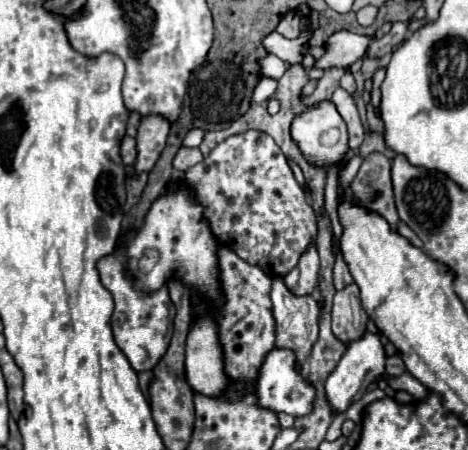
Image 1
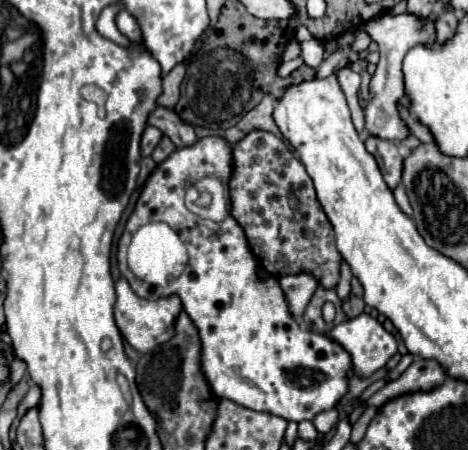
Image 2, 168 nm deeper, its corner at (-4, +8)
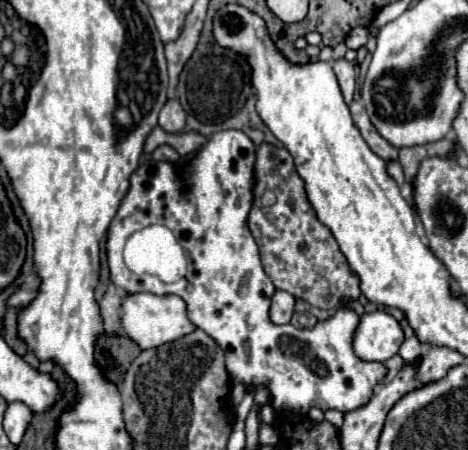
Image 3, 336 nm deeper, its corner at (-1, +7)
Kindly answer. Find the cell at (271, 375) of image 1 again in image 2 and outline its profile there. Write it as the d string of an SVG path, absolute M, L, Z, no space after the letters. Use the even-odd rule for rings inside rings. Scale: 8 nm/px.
M220 136L200 138L192 146L184 146L184 148L178 148L176 152L172 152L162 164L156 164L156 168L152 170L152 174L148 176L148 180L140 192L140 198L136 200L134 212L130 214L130 218L126 222L126 230L120 236L118 268L138 296L148 298L148 300L158 300L158 298L176 294L182 300L186 314L192 318L192 322L196 324L196 328L200 332L202 370L204 370L208 382L212 384L212 392L218 398L228 398L240 406L270 412L270 414L276 414L276 416L292 420L292 422L312 420L318 412L332 410L340 402L340 398L348 392L348 372L352 370L350 368L350 354L330 336L300 328L300 324L288 312L278 278L274 278L274 276L262 278L260 276L260 264L258 264L258 260L254 260L254 254L250 252L250 246L246 240L246 234L242 232L242 226L234 218L226 218L222 224L216 224L210 220L200 220L184 204L184 194L190 184L198 182L202 176L206 176L206 172L218 174L222 180L228 180L232 174L232 168L234 168L232 146L228 140L224 140ZM152 220L166 222L170 228L174 228L176 234L180 236L180 240L186 244L186 250L190 256L188 266L184 268L180 278L172 280L166 288L150 286L148 282L136 278L126 264L126 250L128 250L132 234L140 226L144 226Z

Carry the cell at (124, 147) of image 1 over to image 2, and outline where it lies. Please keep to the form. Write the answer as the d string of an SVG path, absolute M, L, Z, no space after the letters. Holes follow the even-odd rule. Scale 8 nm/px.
M148 126L142 136L142 142L140 142L142 156L150 156L154 152L154 148L160 144L160 140L162 140L162 132L158 132L158 128L154 128L154 126Z

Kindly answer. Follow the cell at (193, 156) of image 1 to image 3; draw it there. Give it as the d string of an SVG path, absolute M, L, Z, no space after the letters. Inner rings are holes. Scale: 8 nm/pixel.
M169 99L165 103L165 107L159 113L159 125L167 131L167 133L179 133L183 131L183 121L187 119L187 115L183 117L183 107L179 105L177 99Z

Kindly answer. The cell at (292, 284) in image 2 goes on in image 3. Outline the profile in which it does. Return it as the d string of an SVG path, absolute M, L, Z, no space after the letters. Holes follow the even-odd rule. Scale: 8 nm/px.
M275 291L273 303L271 303L271 321L285 325L291 321L291 315L295 311L295 297L287 291Z

